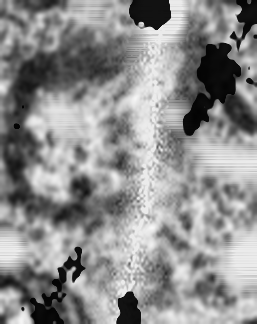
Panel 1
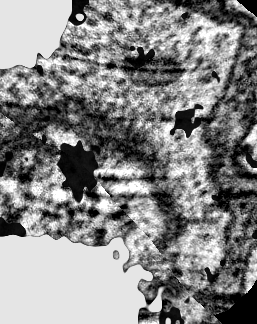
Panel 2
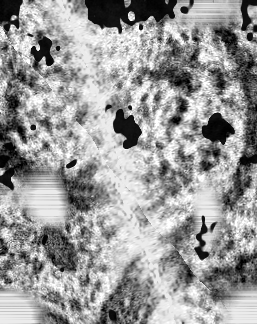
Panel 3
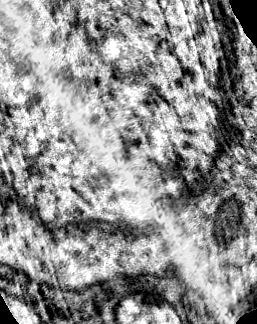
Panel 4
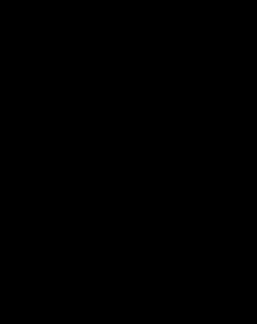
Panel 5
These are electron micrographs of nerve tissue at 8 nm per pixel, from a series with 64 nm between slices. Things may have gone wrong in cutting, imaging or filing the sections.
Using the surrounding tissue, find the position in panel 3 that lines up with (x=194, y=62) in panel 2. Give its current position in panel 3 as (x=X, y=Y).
(x=74, y=276)

